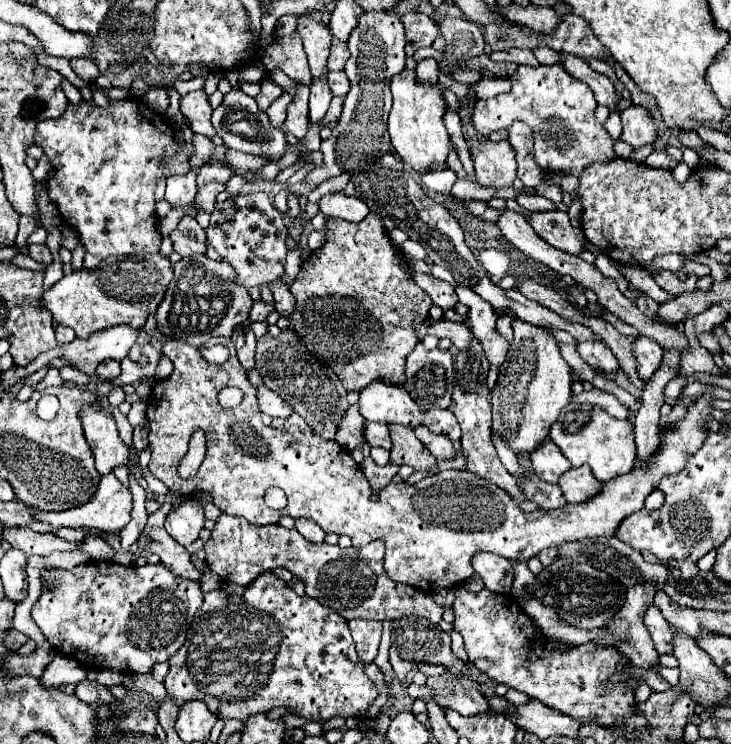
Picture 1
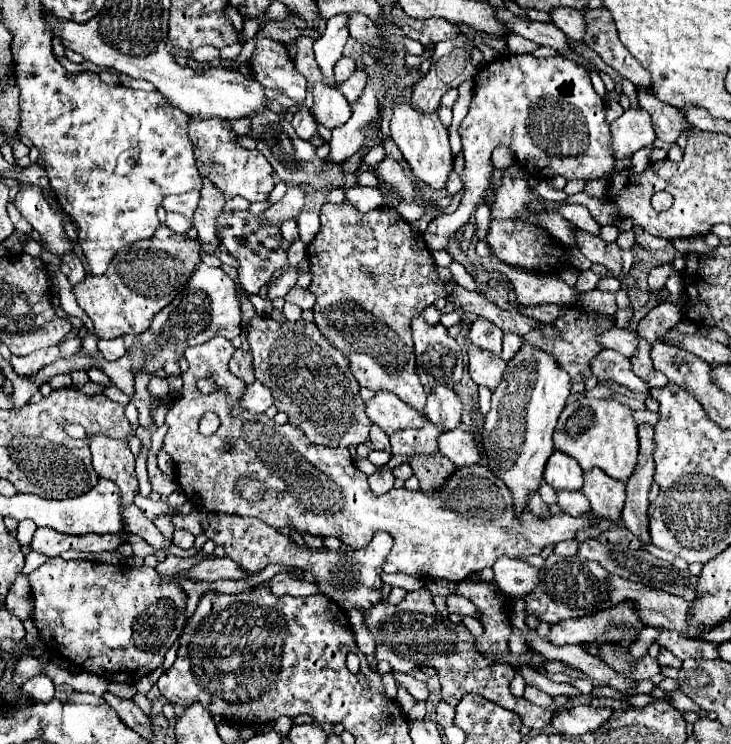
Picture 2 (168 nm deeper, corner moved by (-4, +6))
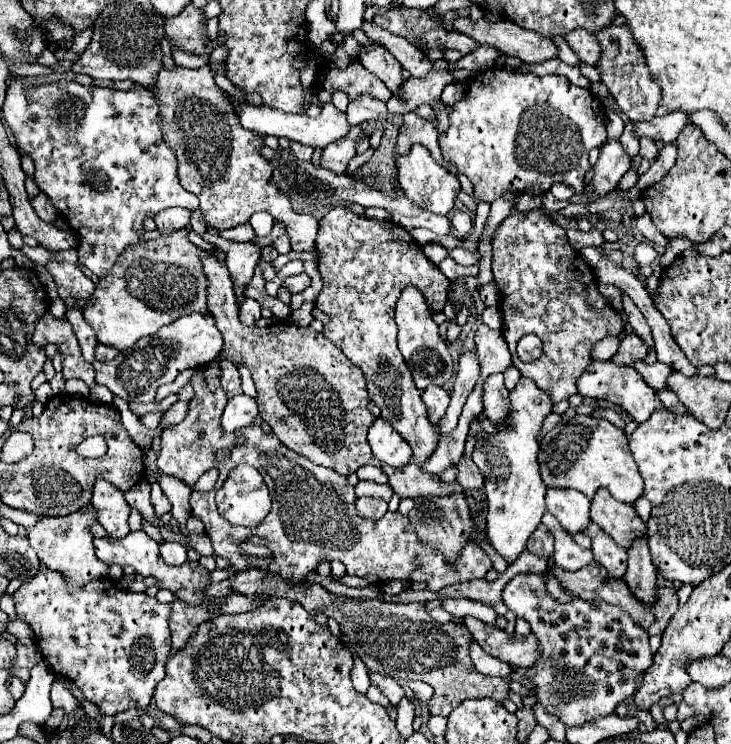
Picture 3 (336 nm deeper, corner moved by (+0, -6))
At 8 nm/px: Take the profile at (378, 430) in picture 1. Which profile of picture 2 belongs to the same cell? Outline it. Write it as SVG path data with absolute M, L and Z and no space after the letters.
M426 420L420 430L400 430L390 436L392 454L400 456L416 456L416 454L432 454L438 452L438 436L446 432L444 428Z

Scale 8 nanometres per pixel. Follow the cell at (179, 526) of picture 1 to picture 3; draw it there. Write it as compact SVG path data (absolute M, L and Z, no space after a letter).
M162 542L160 556L170 566L180 566L186 562L186 550L182 548L182 544L176 544L176 542Z

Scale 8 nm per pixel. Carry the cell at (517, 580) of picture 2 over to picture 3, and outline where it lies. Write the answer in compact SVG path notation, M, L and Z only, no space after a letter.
M536 574L514 576L506 584L502 600L518 618L530 622L540 640L542 656L526 676L536 686L538 702L566 726L612 714L624 698L636 692L640 672L652 666L646 630L612 604L598 600L560 604L544 592L544 580Z

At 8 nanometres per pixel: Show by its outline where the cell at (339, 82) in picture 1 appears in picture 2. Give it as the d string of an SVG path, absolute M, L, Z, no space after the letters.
M358 68L358 70L356 70L344 84L340 84L338 88L340 88L340 92L346 96L346 100L352 104L352 100L358 100L358 98L360 98L360 92L364 92L366 80L368 80L366 72L364 72L362 68Z

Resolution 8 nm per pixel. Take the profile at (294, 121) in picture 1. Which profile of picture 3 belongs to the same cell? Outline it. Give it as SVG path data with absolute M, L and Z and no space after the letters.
M290 142L290 152L292 152L296 158L300 158L300 160L310 160L314 148L304 146L304 144L298 144L298 142Z

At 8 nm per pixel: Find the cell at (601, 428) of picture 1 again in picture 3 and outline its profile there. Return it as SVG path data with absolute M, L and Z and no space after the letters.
M578 414L566 424L550 430L540 442L538 464L546 486L576 488L588 498L592 498L598 488L606 488L616 500L634 502L644 490L644 482L632 458L626 434L606 418Z

